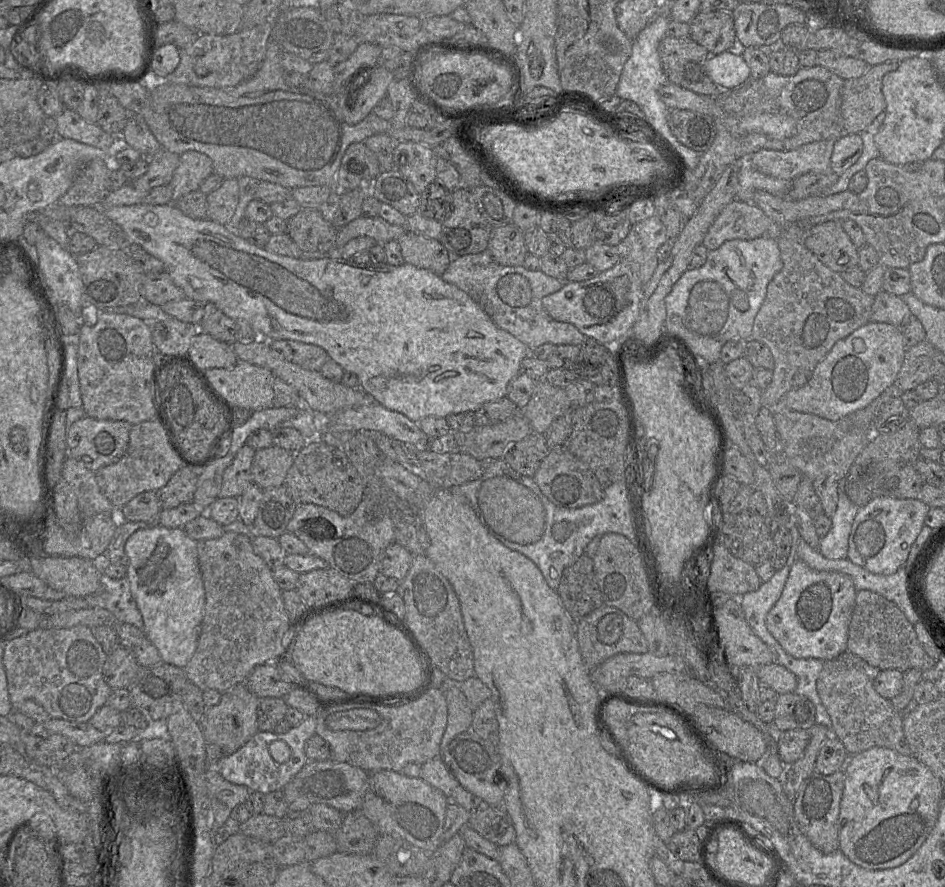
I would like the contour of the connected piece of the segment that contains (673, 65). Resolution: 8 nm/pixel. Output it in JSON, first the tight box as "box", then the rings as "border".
{"box":[658,36,718,97],"border":[[[665,36],[658,47],[667,81],[699,95],[715,97],[718,86],[707,72],[709,52],[691,37]]]}

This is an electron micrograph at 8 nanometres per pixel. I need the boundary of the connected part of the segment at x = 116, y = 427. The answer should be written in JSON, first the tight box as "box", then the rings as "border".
{"box":[68,416,132,472],"border":[[[88,416],[74,422],[68,429],[68,456],[81,461],[93,472],[116,463],[126,452],[132,425],[125,421],[96,420]]]}

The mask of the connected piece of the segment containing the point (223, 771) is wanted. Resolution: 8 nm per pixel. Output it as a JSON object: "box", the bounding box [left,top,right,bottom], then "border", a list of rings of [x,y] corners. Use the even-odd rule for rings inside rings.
{"box":[208,716,316,794],"border":[[[306,716],[297,725],[292,726],[285,733],[273,731],[258,731],[241,748],[231,755],[224,755],[215,763],[208,764],[208,770],[219,773],[224,779],[232,784],[243,785],[251,792],[267,794],[275,790],[283,790],[297,773],[307,764],[305,754],[306,741],[316,734],[316,717]],[[274,741],[284,741],[291,748],[291,757],[287,762],[278,763],[270,754],[269,746]]]}

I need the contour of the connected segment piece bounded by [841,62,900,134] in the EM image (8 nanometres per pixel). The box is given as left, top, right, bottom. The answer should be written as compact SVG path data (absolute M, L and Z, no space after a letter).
M893 62L871 66L864 75L845 80L841 95L844 133L860 133L884 111L882 80L884 75L895 71L899 64Z

